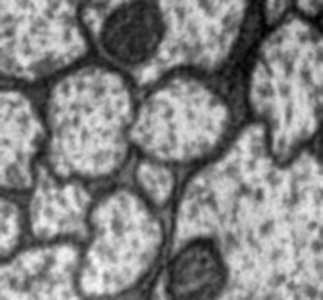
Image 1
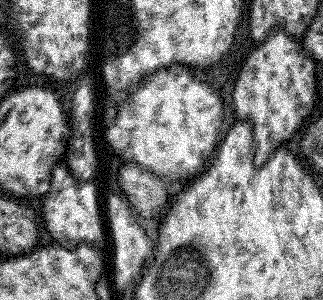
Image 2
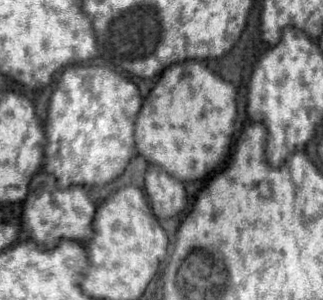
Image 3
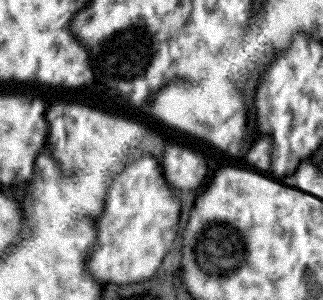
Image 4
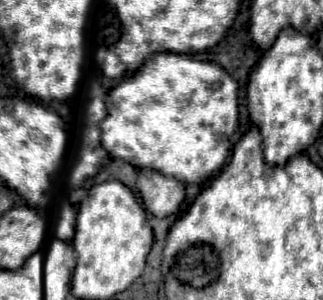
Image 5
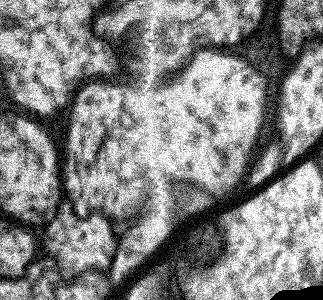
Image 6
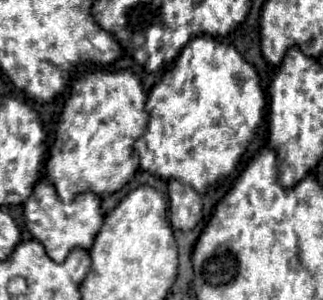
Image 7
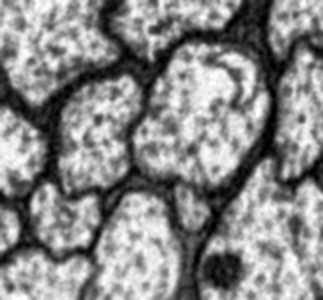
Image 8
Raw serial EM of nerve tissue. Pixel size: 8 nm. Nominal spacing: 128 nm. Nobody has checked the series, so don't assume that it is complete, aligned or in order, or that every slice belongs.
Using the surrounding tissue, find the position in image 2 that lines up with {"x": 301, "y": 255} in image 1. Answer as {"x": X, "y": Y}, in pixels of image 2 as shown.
{"x": 290, "y": 257}

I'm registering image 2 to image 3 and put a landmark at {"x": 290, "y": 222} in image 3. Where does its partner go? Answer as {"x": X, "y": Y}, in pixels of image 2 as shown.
{"x": 270, "y": 221}

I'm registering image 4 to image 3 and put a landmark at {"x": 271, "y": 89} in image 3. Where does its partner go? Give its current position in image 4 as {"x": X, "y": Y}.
{"x": 278, "y": 98}

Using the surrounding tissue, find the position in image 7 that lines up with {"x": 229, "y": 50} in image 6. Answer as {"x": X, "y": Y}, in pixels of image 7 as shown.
{"x": 220, "y": 46}

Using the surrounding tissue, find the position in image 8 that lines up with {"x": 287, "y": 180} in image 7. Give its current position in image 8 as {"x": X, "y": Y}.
{"x": 285, "y": 176}

